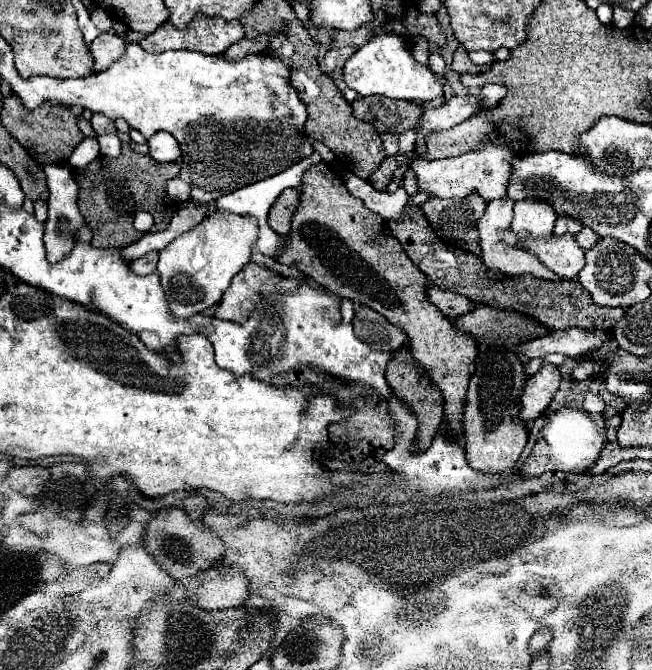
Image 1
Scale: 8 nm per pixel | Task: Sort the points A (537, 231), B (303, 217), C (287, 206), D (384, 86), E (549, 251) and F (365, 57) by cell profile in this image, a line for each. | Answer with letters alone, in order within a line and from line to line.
A
B
C
D F
E

